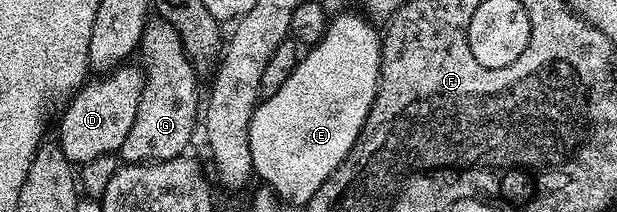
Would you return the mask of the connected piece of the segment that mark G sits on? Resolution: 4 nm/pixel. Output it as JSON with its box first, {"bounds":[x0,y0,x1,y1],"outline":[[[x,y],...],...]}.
{"bounds":[120,17,200,164],"outline":[[[160,17],[147,21],[140,43],[141,54],[140,66],[146,83],[142,89],[136,120],[132,120],[132,128],[120,151],[121,161],[126,164],[185,155],[186,145],[194,134],[194,125],[200,122],[199,75],[176,28]]]}

